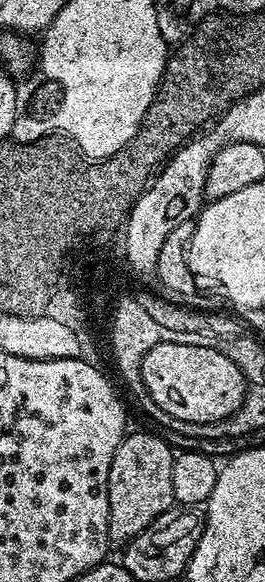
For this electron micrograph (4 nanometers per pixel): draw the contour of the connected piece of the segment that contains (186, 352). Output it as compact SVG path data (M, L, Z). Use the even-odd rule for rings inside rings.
M159 344L142 362L142 382L148 387L151 403L186 422L218 422L242 406L246 379L226 354L200 345Z

